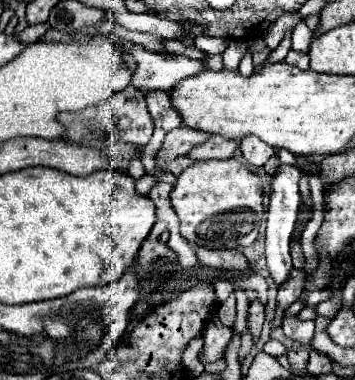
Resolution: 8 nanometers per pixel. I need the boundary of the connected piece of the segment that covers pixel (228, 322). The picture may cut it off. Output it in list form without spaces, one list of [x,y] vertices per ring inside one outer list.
[[[230,295],[226,299],[226,303],[222,303],[222,307],[218,309],[218,315],[220,315],[220,321],[226,327],[232,327],[234,325],[234,319],[236,319],[236,297],[234,295]]]

